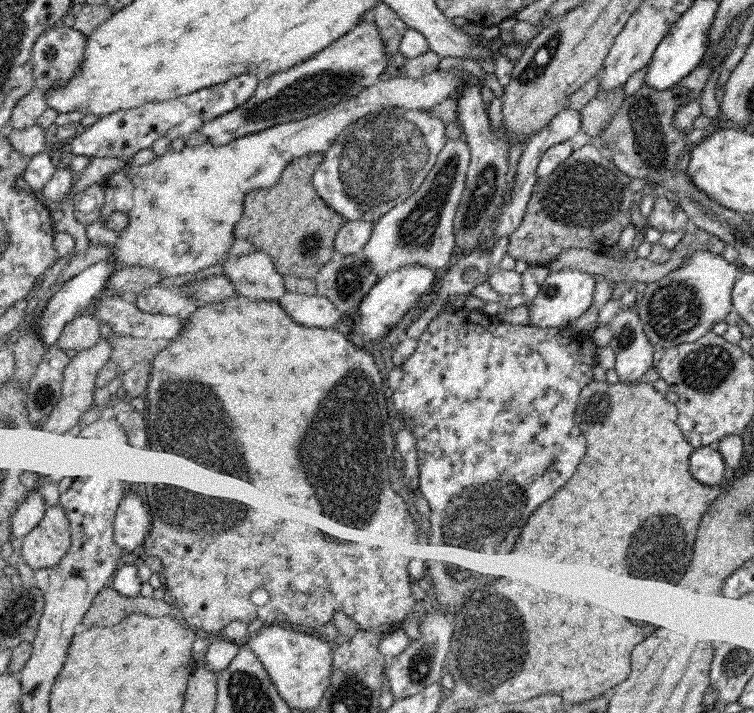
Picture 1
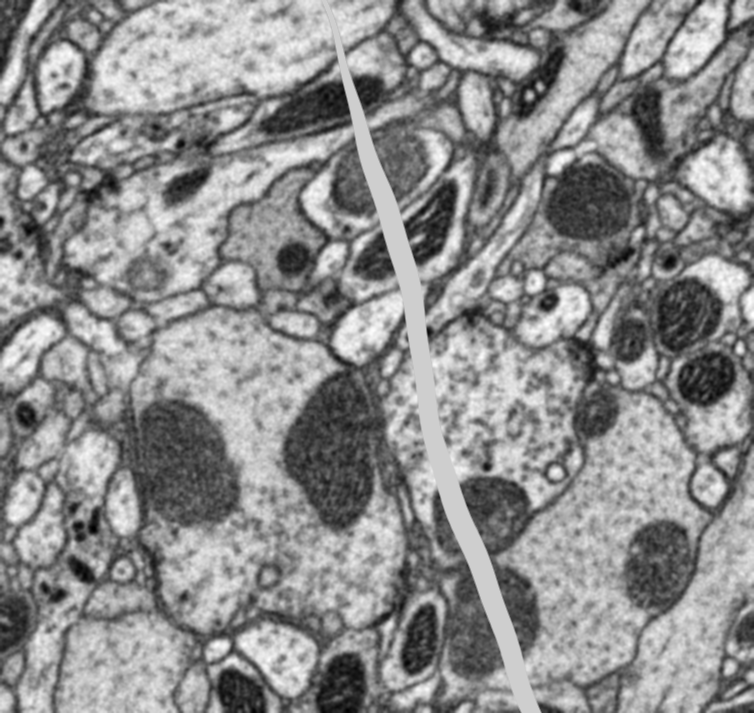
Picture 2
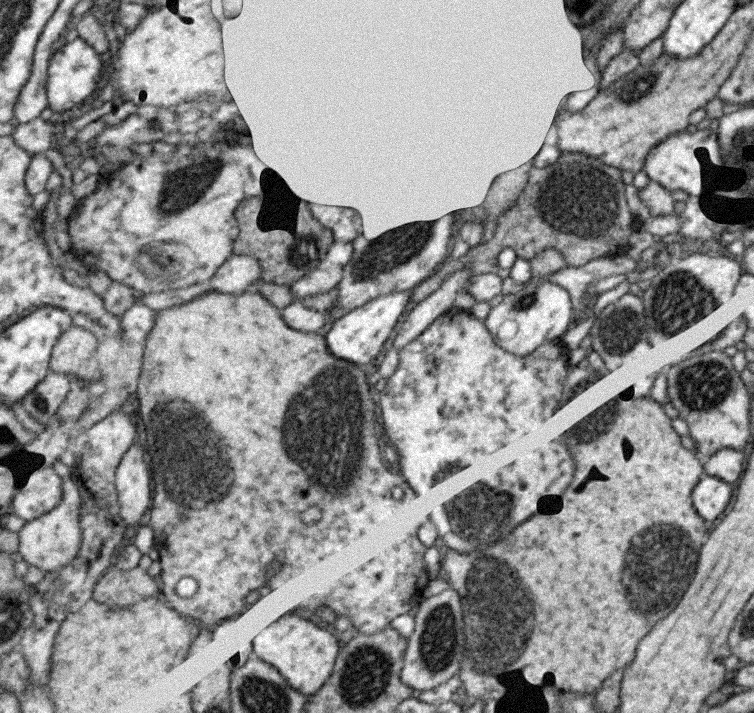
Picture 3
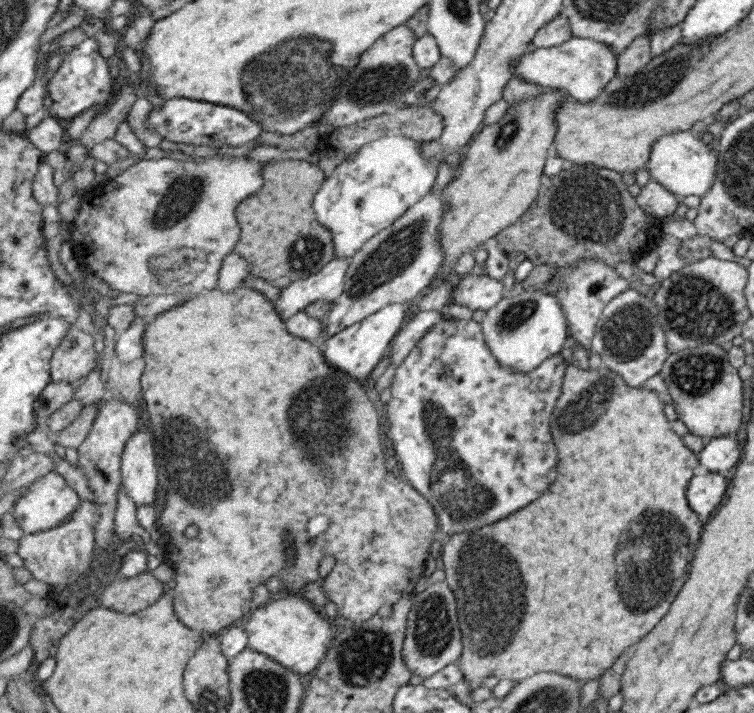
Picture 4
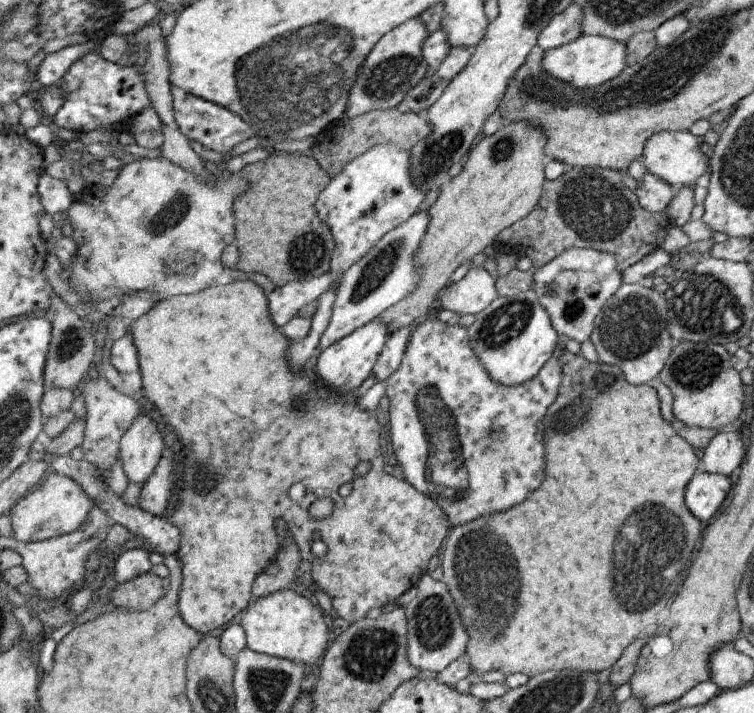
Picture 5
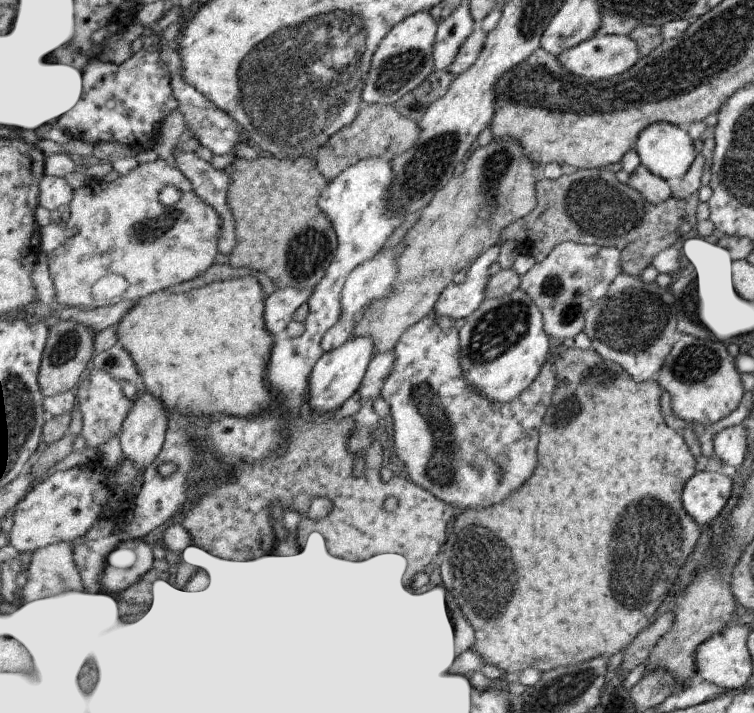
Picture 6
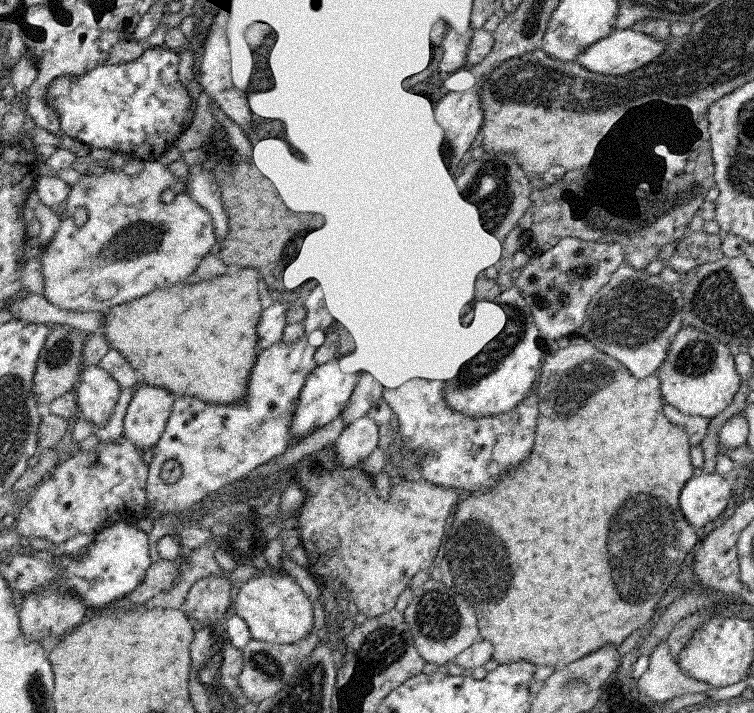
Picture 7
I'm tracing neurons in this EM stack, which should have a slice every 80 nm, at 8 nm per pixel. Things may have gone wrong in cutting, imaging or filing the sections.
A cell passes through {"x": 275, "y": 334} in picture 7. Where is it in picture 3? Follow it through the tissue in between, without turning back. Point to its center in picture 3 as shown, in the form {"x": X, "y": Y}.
{"x": 328, "y": 278}

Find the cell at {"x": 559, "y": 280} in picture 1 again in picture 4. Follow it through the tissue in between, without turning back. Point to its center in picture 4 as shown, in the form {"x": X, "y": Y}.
{"x": 523, "y": 332}

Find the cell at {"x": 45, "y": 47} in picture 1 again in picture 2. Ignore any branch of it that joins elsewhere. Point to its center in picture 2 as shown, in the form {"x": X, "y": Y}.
{"x": 64, "y": 67}

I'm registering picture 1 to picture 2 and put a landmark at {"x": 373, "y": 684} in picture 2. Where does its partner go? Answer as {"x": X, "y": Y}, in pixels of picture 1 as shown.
{"x": 385, "y": 685}

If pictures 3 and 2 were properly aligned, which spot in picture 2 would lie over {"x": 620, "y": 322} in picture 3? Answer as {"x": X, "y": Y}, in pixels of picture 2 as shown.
{"x": 634, "y": 326}

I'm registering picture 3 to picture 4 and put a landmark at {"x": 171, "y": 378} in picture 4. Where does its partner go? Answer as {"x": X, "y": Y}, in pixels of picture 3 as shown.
{"x": 167, "y": 373}

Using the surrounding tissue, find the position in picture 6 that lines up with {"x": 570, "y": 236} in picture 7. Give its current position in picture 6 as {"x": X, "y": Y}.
{"x": 570, "y": 236}

